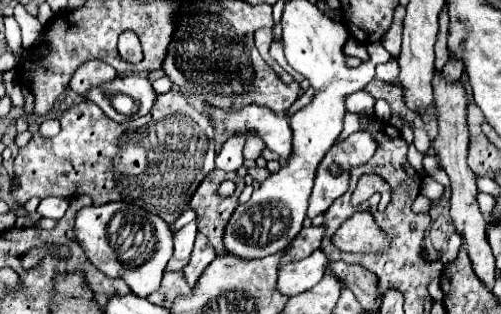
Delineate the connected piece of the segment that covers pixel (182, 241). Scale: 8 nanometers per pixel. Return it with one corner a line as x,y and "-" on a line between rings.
194,219
190,224
174,233
174,258
182,260
190,256
197,234
197,223
197,220

